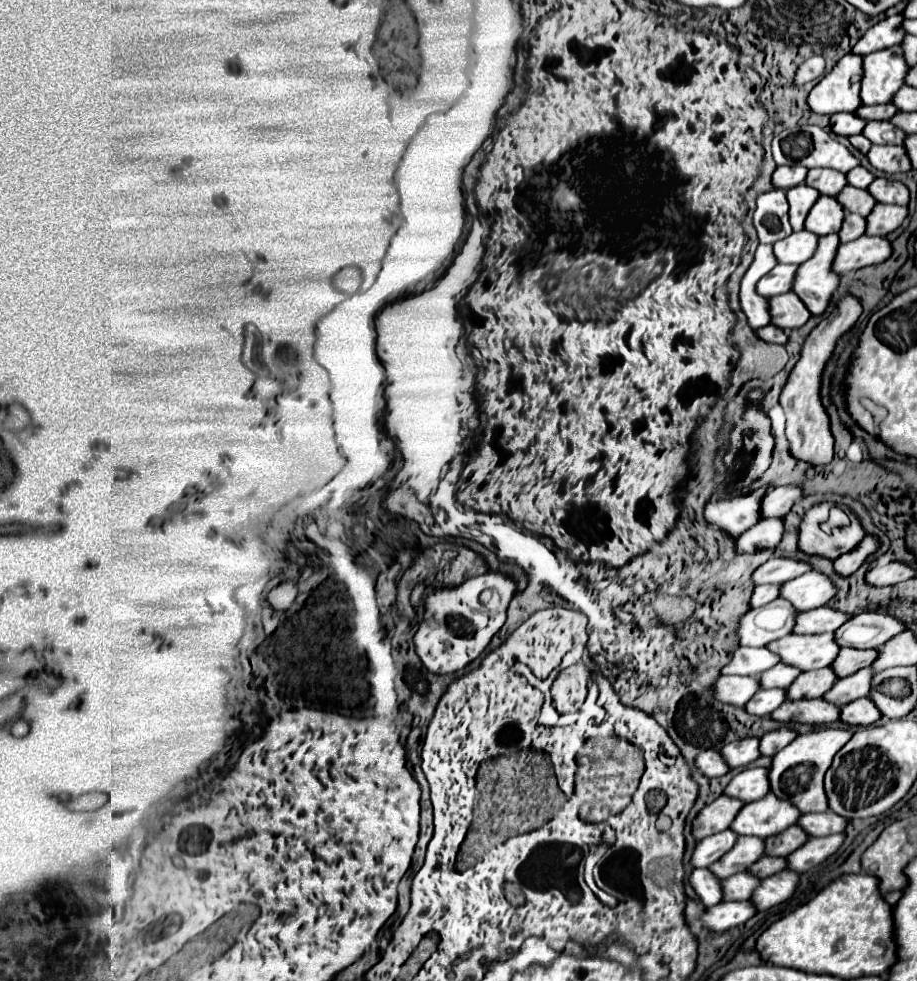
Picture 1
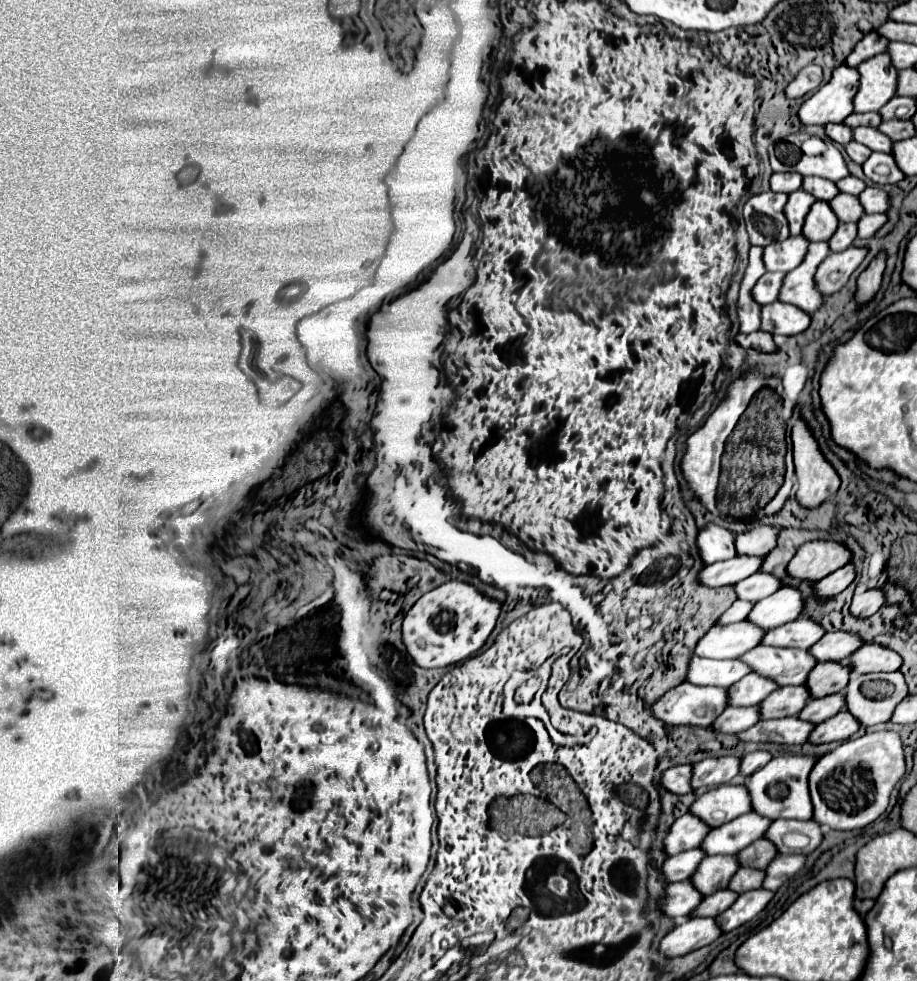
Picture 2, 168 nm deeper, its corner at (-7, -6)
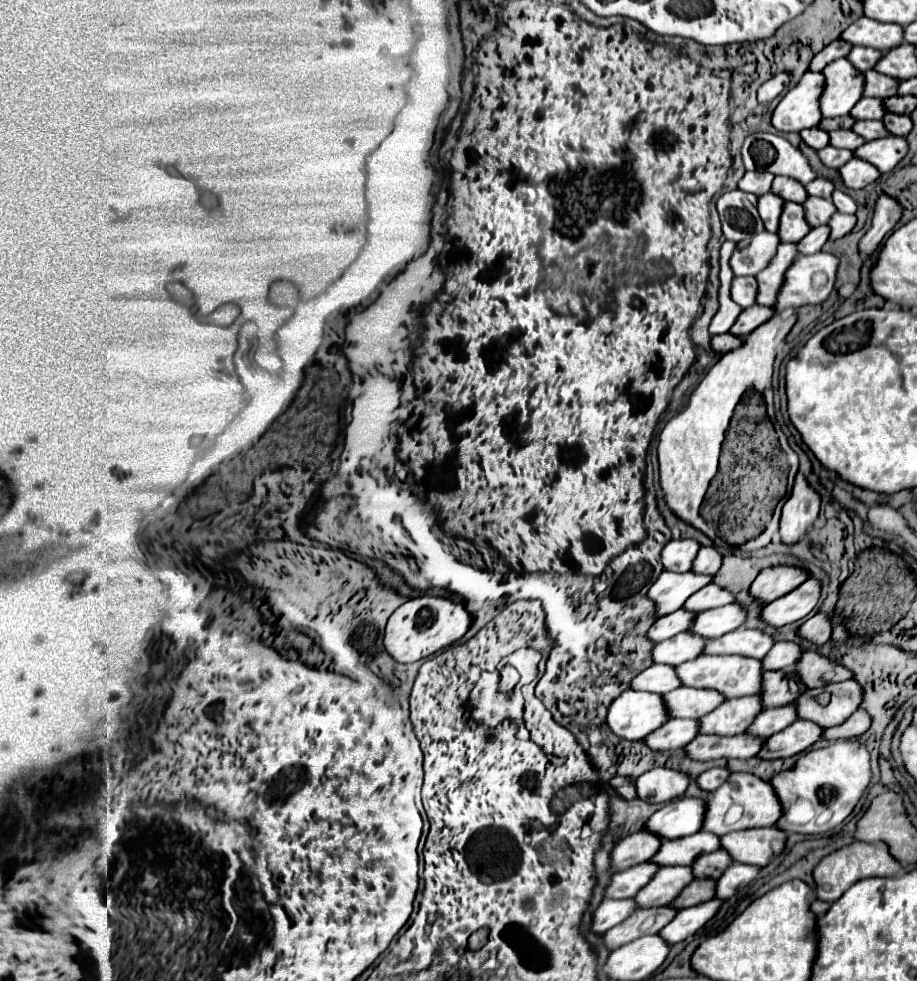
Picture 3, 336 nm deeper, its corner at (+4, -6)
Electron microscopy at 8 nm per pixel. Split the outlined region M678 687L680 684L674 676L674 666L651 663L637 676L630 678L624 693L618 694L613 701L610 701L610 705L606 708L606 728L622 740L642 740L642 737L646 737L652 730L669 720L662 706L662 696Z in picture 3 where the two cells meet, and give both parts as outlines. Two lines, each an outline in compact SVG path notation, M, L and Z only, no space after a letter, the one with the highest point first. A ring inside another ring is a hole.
M652 663L627 683L627 689L633 692L658 693L661 696L678 687L680 684L674 676L674 666Z
M627 689L613 698L606 708L606 728L622 740L642 740L668 720L662 696L658 693Z

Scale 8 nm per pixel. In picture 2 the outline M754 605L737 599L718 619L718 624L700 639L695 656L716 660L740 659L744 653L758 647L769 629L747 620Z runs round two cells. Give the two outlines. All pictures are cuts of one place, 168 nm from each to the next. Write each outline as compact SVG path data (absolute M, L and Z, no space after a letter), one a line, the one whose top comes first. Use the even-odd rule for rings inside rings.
M737 599L734 604L722 614L720 619L718 619L718 624L727 625L747 619L748 614L752 611L754 605L755 603L751 603L750 601Z
M747 619L727 625L717 624L700 639L695 656L716 660L740 659L744 653L758 647L768 632L769 629Z

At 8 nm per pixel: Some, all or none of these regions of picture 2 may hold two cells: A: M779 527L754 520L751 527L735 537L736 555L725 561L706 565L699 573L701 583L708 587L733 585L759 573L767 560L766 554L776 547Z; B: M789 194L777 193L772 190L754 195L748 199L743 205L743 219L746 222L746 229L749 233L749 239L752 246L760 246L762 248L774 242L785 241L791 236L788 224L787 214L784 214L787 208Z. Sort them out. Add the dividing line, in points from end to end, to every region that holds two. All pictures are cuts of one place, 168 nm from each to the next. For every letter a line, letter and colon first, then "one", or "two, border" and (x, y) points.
A: two, border (736, 554), (763, 553), (765, 555)
B: one

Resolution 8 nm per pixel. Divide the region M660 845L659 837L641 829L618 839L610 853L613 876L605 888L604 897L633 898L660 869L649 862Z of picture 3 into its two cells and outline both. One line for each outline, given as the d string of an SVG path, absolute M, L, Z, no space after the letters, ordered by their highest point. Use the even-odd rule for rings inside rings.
M638 832L627 834L626 837L618 839L611 851L611 873L619 873L637 866L644 862L649 862L650 857L657 853L661 839L651 833Z
M644 862L625 871L614 873L606 886L605 898L633 898L637 891L649 883L650 878L660 867Z

